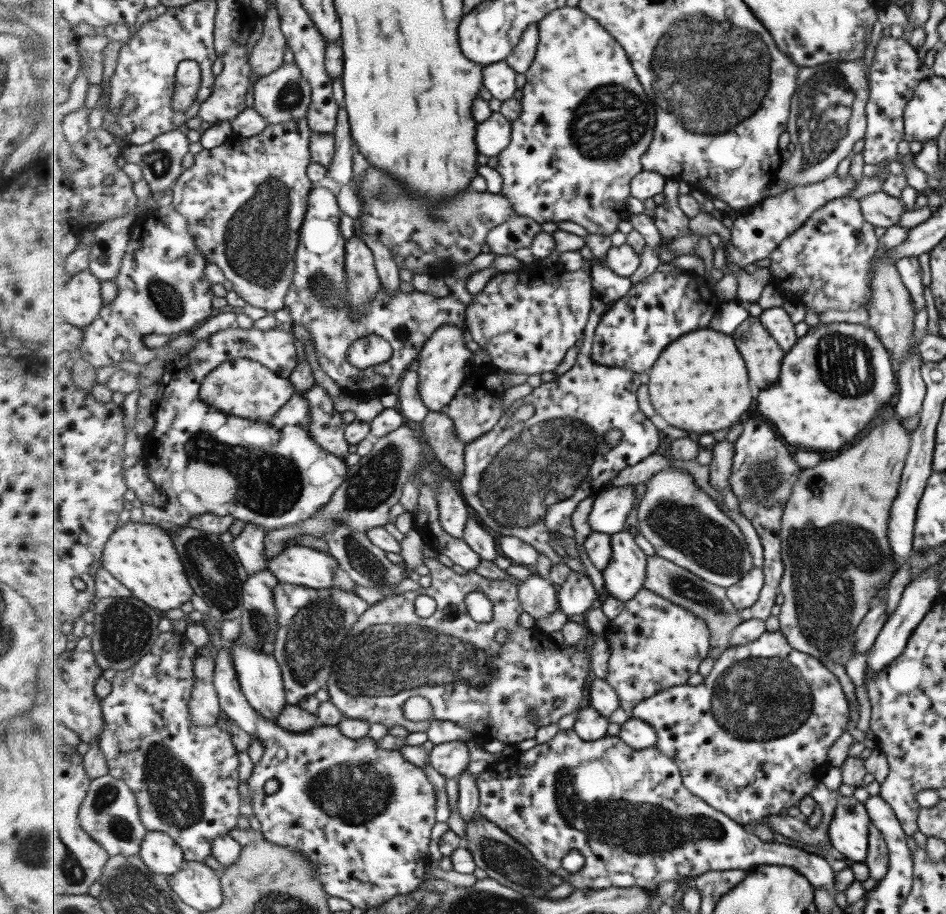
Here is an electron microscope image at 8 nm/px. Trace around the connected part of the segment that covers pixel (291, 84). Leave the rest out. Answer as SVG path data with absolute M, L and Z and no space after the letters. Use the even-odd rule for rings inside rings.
M297 62L283 64L283 67L273 74L261 77L256 81L253 108L267 119L269 125L282 125L289 121L299 121L299 119L305 119L308 116L312 102L312 90L311 83L303 77Z

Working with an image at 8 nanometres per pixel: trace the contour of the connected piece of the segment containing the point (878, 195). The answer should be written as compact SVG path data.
M878 191L860 198L858 203L862 216L875 227L889 228L899 222L902 203L894 196Z

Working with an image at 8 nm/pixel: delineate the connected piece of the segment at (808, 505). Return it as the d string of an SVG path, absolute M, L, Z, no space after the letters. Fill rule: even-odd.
M892 415L881 424L883 426L869 428L859 442L839 452L835 458L819 460L812 468L804 468L798 483L792 486L783 512L782 558L786 572L780 588L784 596L778 615L780 631L800 652L841 668L853 658L854 632L858 624L896 572L887 543L887 520L909 450L910 434L897 416Z

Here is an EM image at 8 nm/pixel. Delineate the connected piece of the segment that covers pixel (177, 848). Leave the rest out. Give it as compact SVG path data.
M148 831L140 855L153 872L168 877L182 871L187 861L182 846L163 831Z

